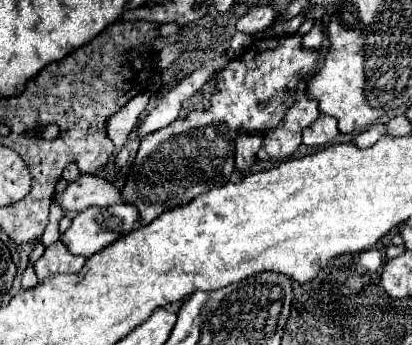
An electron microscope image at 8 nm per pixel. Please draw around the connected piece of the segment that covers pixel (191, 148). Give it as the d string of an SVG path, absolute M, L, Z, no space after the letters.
M301 36L273 38L269 42L271 44L265 42L263 50L255 48L253 64L247 64L245 52L243 58L235 58L229 68L219 72L219 92L213 94L209 110L191 112L141 138L139 152L129 170L129 182L125 182L121 192L127 196L129 204L139 208L143 224L149 224L175 206L191 202L209 188L227 184L235 170L233 152L237 130L243 128L247 132L265 134L279 124L291 108L297 84L315 70L319 54L317 50L303 50Z

